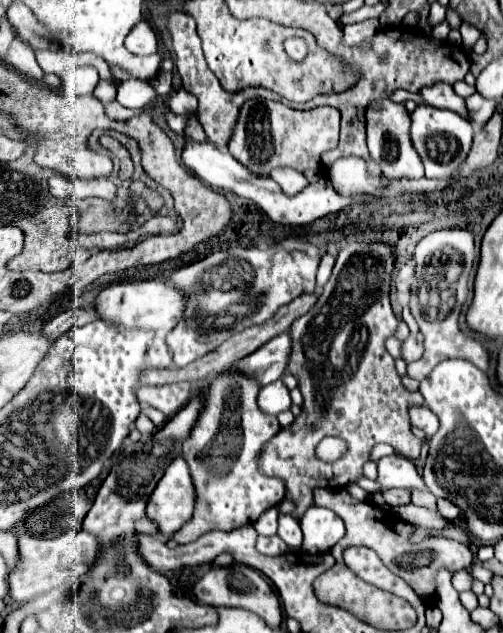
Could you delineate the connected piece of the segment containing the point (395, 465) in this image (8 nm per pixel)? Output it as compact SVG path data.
M390 455L378 461L378 483L382 485L382 489L392 487L424 489L422 477L416 471L414 463L402 455Z

